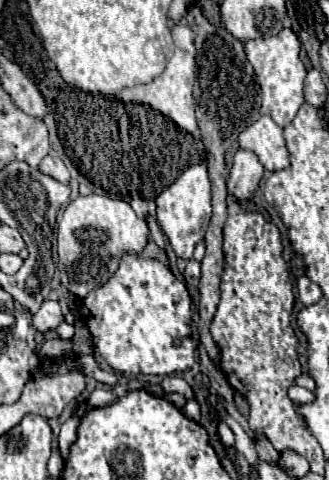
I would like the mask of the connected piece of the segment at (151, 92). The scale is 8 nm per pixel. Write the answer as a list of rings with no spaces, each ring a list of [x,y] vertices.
[[[178,23],[172,29],[172,37],[174,37],[174,45],[176,51],[172,55],[172,59],[168,61],[164,73],[160,77],[156,77],[152,83],[146,85],[138,85],[132,89],[126,89],[120,93],[120,99],[124,103],[146,103],[150,105],[154,111],[160,111],[164,117],[172,119],[180,129],[184,129],[186,133],[190,133],[192,137],[200,137],[200,129],[198,129],[198,121],[194,115],[194,97],[192,97],[192,87],[194,87],[194,79],[196,79],[196,49],[194,49],[194,33],[190,31],[190,27],[186,23]]]

